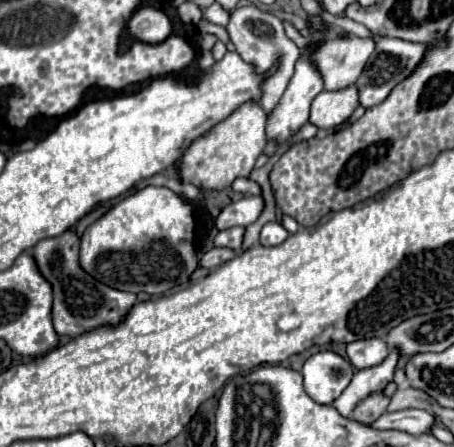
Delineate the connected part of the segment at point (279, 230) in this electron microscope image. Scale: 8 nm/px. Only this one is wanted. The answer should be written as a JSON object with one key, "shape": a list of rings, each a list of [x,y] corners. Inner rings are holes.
{"shape":[[[273,221],[273,223],[267,223],[261,231],[261,245],[265,247],[271,247],[271,245],[279,245],[287,239],[287,231],[285,227],[279,223],[279,221]]]}

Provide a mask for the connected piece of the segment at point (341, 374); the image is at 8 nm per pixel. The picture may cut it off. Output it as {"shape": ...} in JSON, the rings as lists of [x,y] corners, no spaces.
{"shape":[[[319,351],[303,363],[303,387],[305,393],[317,403],[331,403],[335,395],[343,393],[343,387],[351,383],[353,367],[347,359],[333,351]]]}

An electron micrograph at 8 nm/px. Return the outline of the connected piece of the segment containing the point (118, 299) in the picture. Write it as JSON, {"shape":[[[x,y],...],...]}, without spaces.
{"shape":[[[71,231],[39,241],[33,247],[33,257],[39,271],[53,287],[53,323],[59,335],[77,337],[103,325],[119,325],[137,303],[137,297],[133,293],[105,287],[79,267],[79,237]]]}

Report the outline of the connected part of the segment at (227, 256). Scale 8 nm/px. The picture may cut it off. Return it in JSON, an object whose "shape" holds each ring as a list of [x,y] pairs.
{"shape":[[[215,247],[215,249],[211,249],[211,251],[207,251],[207,253],[203,255],[201,265],[207,267],[207,269],[213,269],[213,267],[219,267],[219,265],[231,261],[233,257],[237,257],[237,251],[227,249],[227,247]]]}

